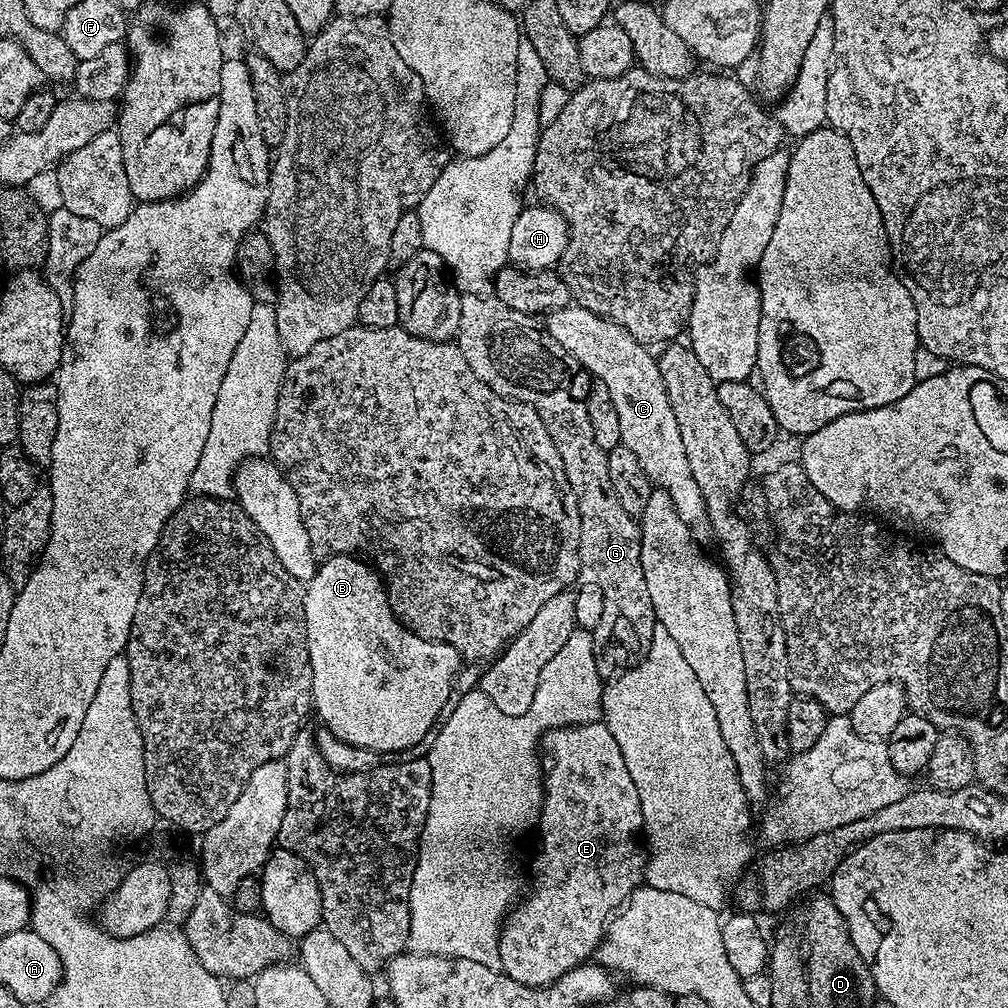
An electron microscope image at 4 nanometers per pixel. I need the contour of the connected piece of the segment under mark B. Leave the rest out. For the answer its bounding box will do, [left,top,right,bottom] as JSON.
[304,555,462,754]

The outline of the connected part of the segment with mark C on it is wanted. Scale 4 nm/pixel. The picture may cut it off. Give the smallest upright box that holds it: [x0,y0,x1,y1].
[546,302,706,525]

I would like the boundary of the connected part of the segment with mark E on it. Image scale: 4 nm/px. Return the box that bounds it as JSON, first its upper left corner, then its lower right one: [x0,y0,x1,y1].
[498,722,646,989]

